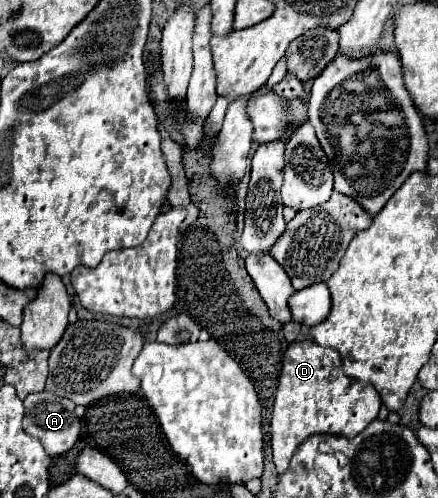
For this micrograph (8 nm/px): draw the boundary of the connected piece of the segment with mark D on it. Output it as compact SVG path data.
M293 342L283 358L283 370L273 404L271 448L277 472L289 468L297 446L313 434L337 434L353 438L363 432L381 408L381 398L369 382L347 378L341 372L341 358L335 348L323 348L315 342Z

